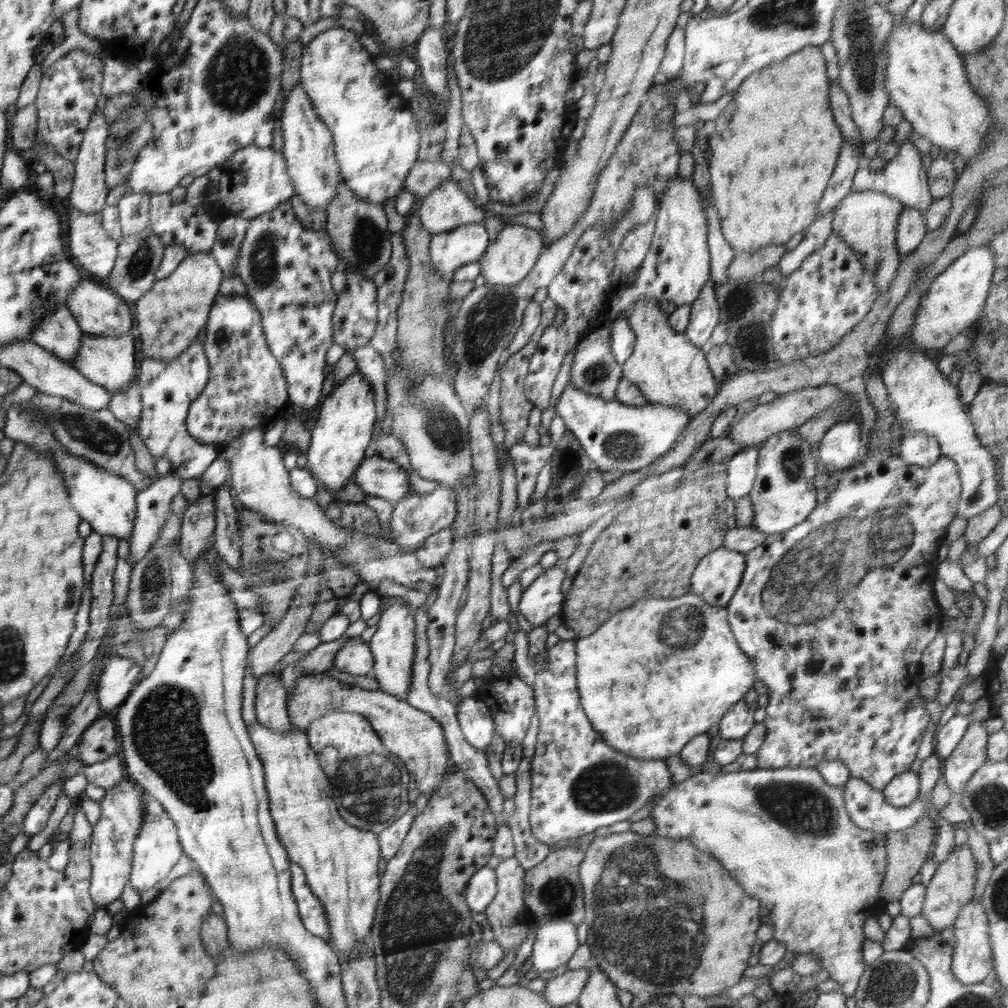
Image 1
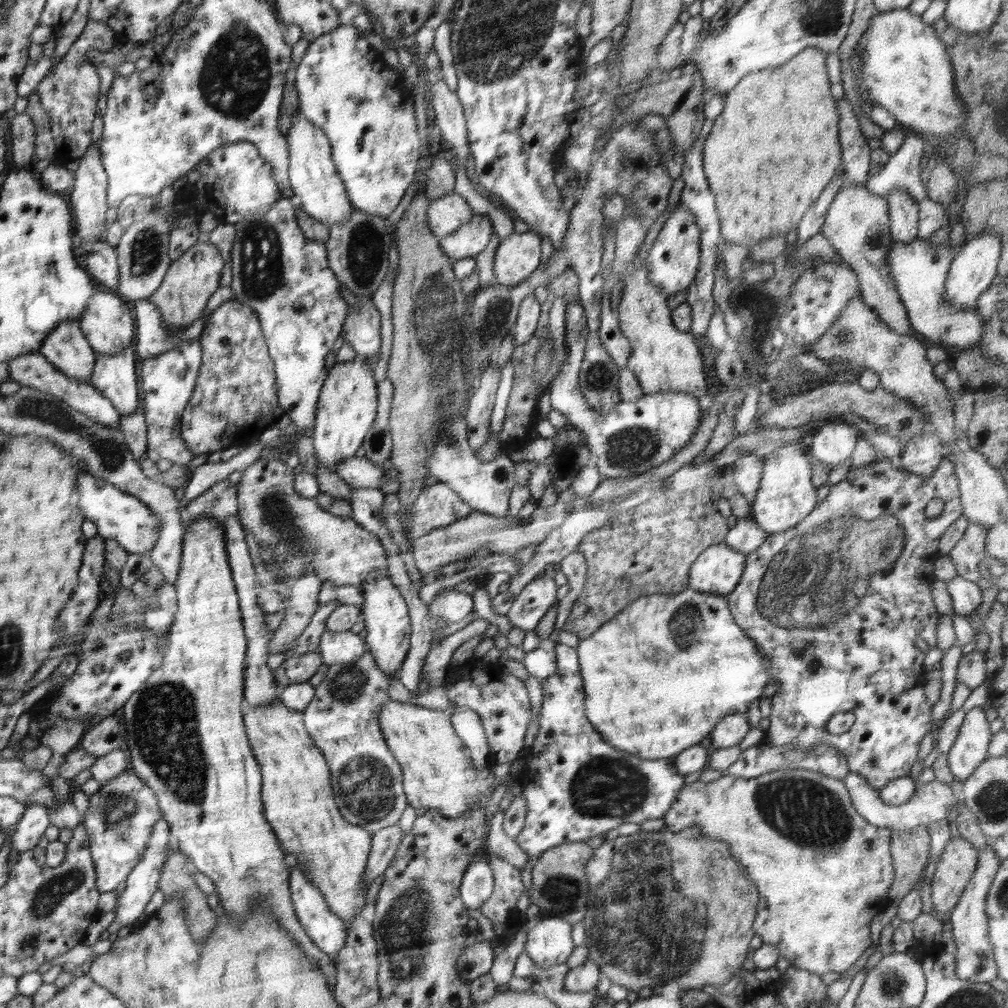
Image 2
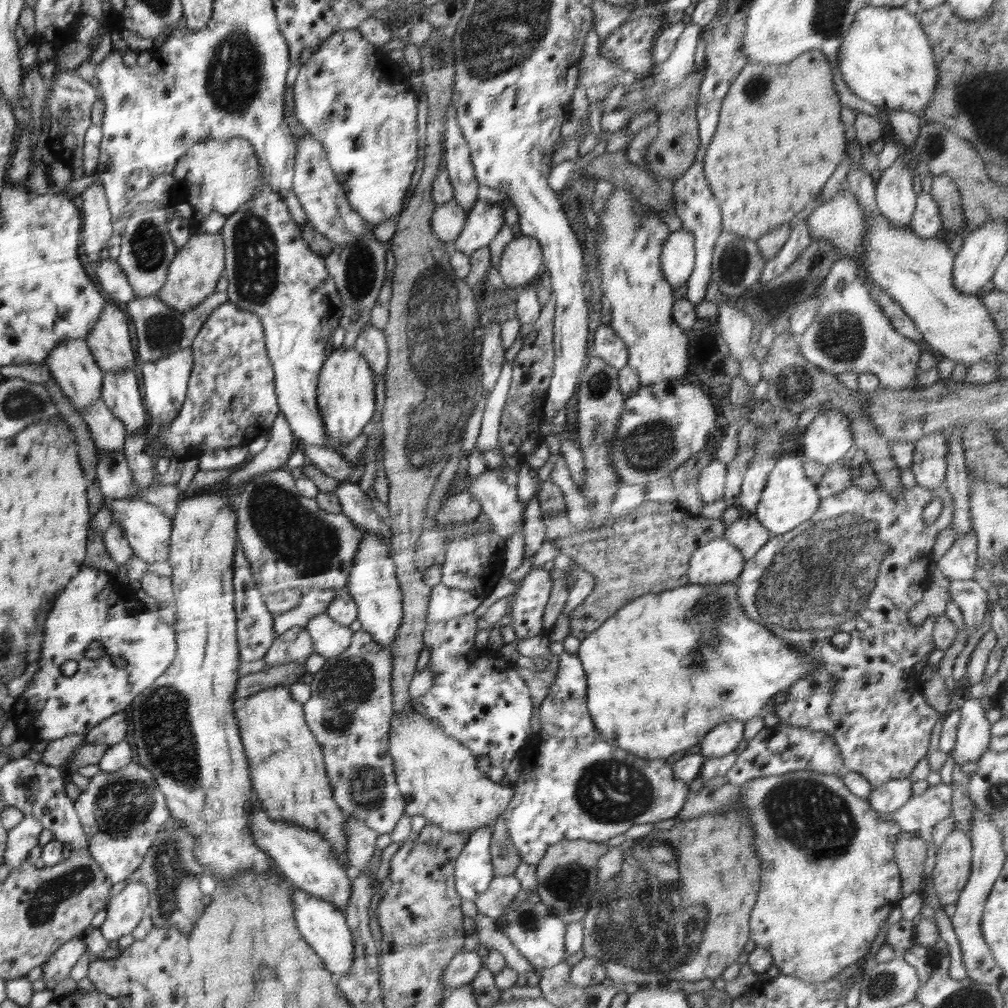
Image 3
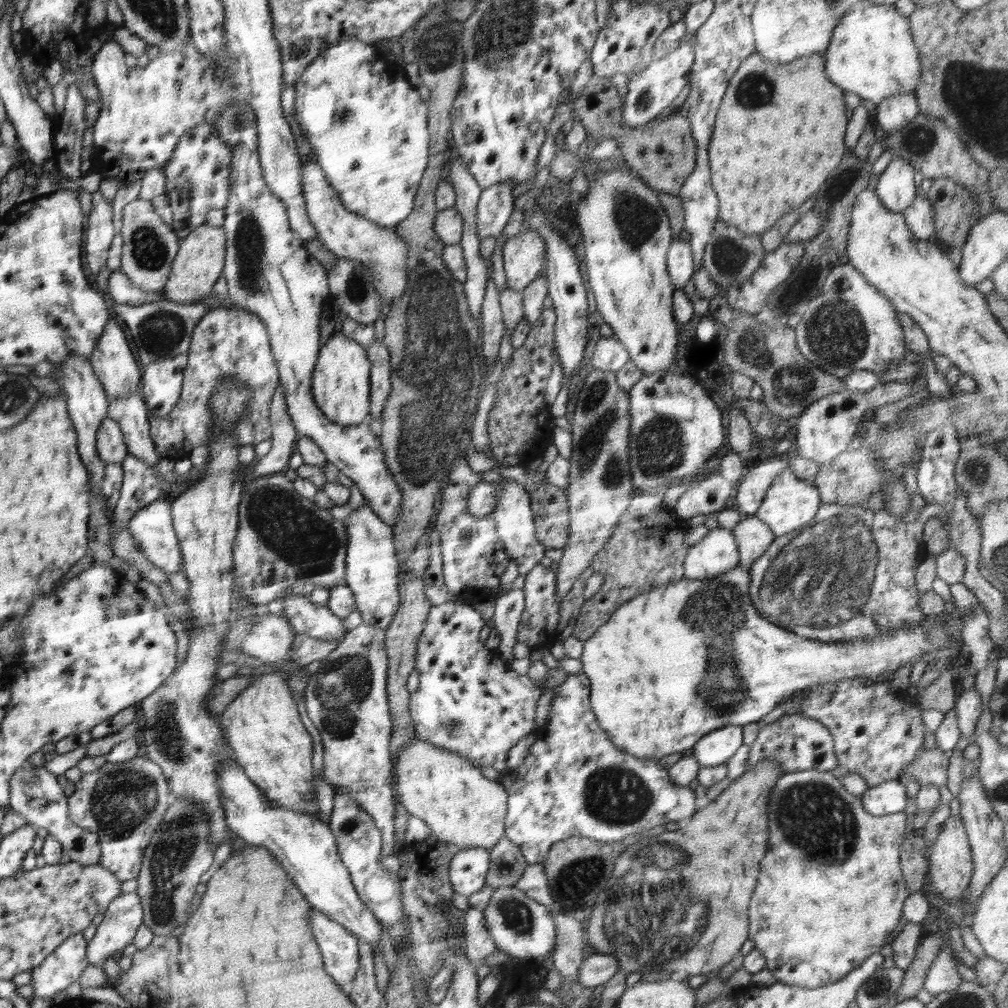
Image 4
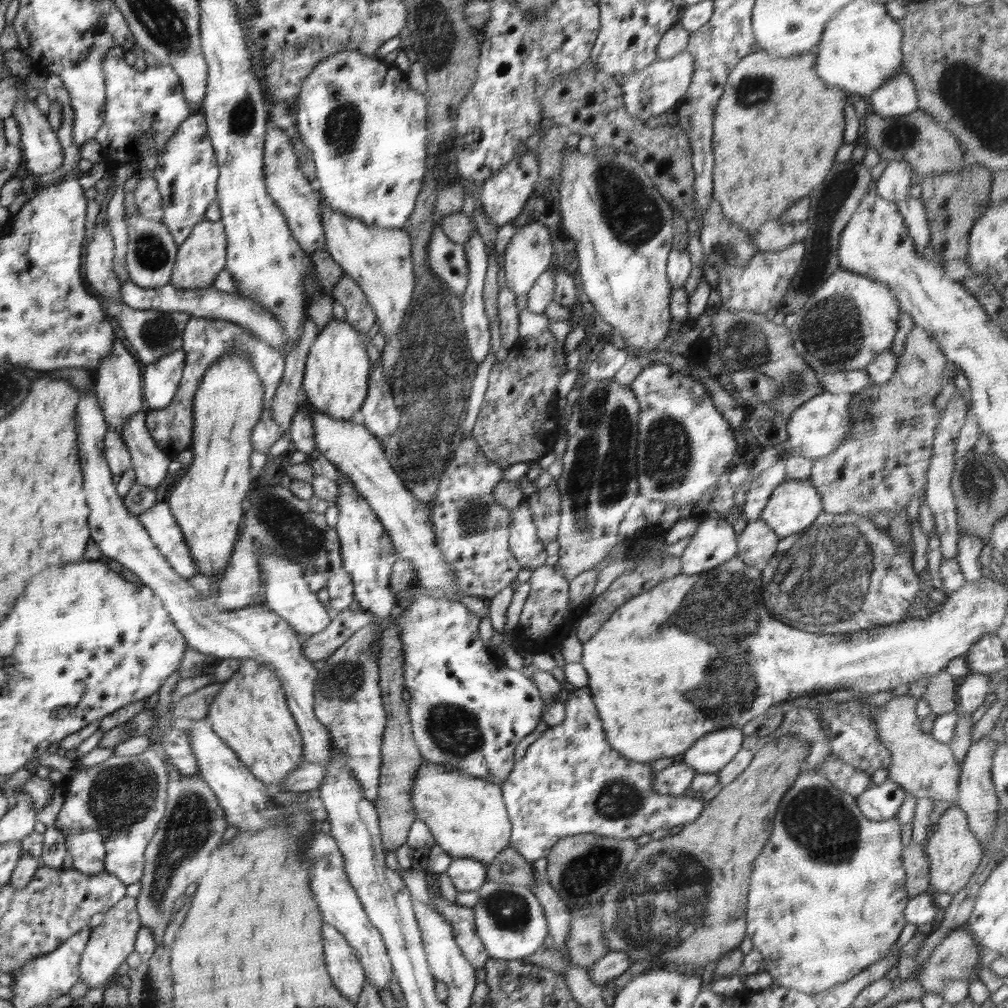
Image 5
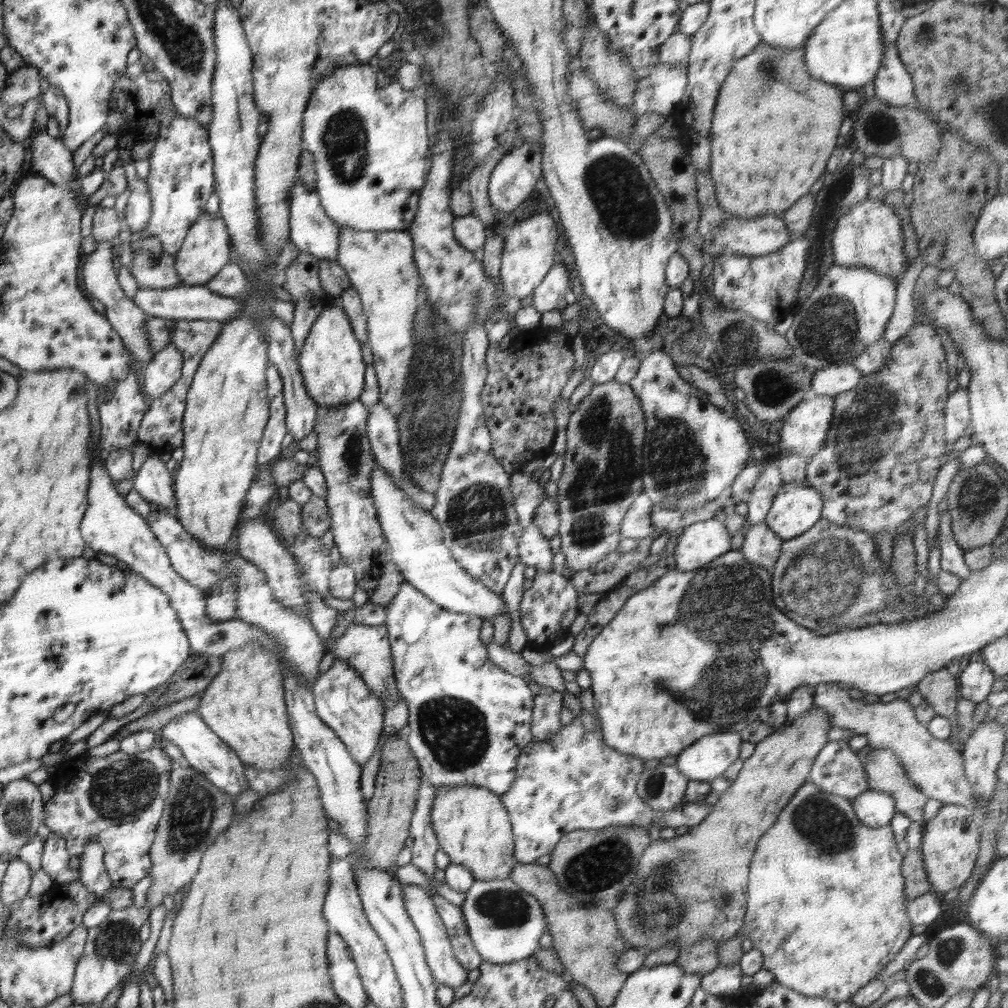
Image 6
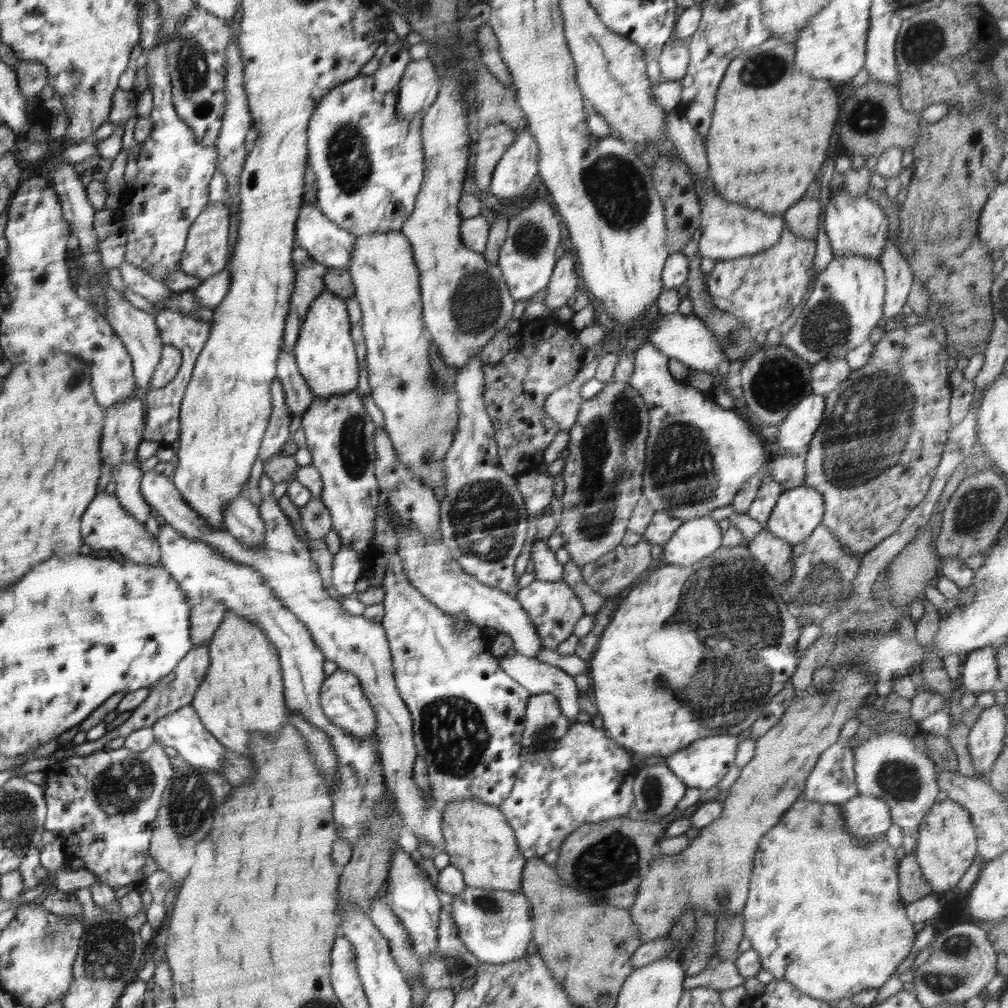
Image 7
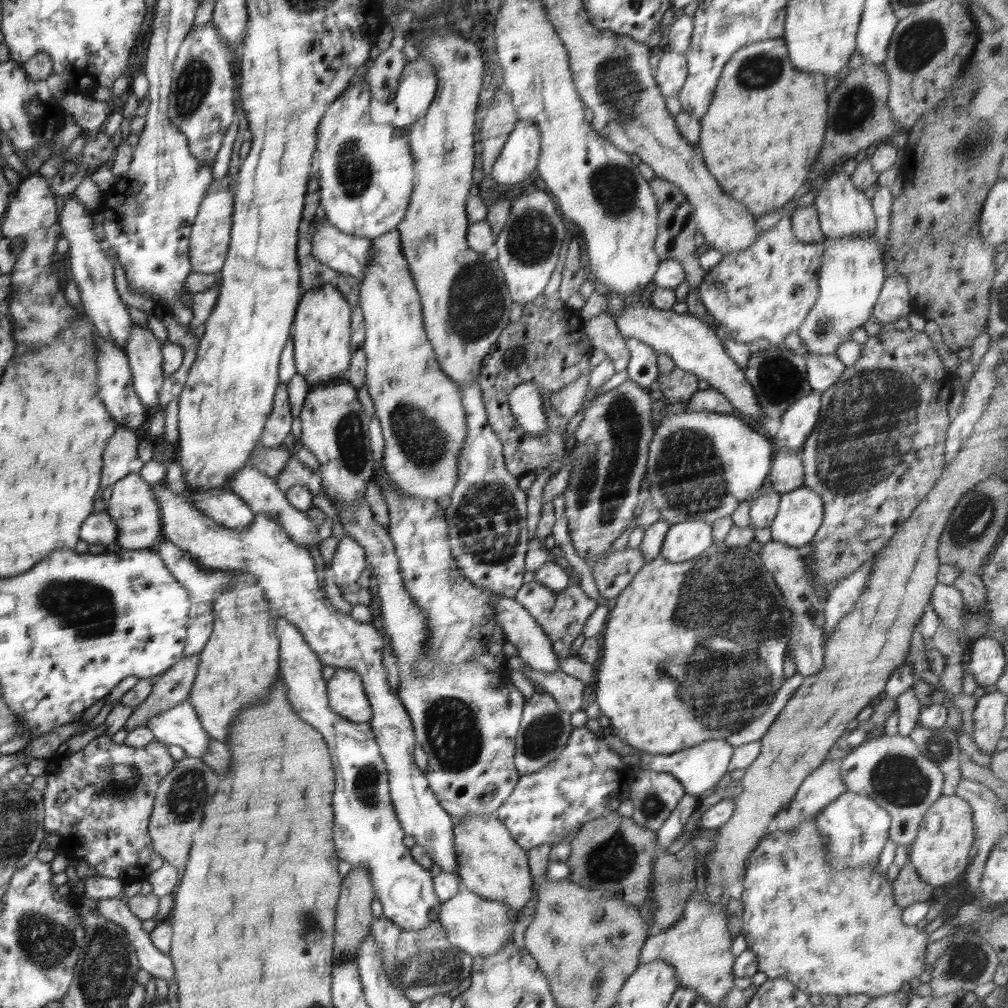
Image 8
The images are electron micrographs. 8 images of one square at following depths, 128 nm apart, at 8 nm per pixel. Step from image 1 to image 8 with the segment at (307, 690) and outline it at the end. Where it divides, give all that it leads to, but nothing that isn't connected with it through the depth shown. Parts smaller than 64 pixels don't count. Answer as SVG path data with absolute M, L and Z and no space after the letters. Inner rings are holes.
M477 814L477 816L469 816L468 818L465 818L465 820L461 820L461 822L455 823L455 827L453 828L453 835L454 835L454 848L457 854L457 861L459 864L459 872L458 875L460 877L460 880L462 884L472 892L475 892L476 894L479 894L480 896L483 896L484 898L487 898L488 900L499 900L500 902L505 902L509 908L511 908L511 912L513 914L516 914L516 921L517 921L517 914L518 911L521 908L524 908L526 906L526 903L534 897L534 886L533 886L533 876L531 875L530 869L529 869L529 862L528 862L528 855L527 852L512 838L512 835L510 834L510 831L500 822L496 814Z

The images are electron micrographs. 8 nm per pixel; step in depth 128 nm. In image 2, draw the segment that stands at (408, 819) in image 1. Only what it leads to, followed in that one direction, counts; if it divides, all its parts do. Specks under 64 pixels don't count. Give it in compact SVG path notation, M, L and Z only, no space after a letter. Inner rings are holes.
M399 823L372 834L370 852L362 875L365 884L370 885L378 876L384 874L398 850L403 836L404 833L401 831Z

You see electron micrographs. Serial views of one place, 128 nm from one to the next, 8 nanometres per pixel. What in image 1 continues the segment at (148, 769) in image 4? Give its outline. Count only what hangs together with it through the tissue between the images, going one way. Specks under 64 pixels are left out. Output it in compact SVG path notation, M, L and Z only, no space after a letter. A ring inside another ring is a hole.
M129 777L106 790L101 802L101 817L93 826L92 836L92 885L90 894L98 906L104 908L120 896L128 884L130 868L133 868L134 844L142 829L145 816L143 790Z

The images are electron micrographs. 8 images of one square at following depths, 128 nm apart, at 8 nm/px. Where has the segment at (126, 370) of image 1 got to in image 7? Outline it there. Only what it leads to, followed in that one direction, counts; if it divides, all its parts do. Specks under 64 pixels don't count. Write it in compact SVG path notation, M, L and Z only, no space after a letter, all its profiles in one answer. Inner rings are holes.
M154 470L143 474L140 494L144 502L154 508L164 524L182 533L186 539L201 540L213 546L224 558L253 566L263 576L263 580L266 580L274 597L306 625L314 644L322 651L325 660L336 662L338 669L346 670L358 677L362 692L370 701L376 715L374 739L378 740L381 772L385 786L393 796L393 806L399 812L403 824L414 832L418 840L427 840L435 852L445 852L441 825L445 810L441 805L427 805L425 794L413 779L413 766L418 757L412 736L413 720L395 685L392 655L384 627L381 623L372 622L362 615L354 616L346 612L338 601L330 598L324 589L316 563L311 560L310 551L296 536L291 520L284 515L278 506L279 502L272 498L275 483L264 473L259 484L262 495L262 504L258 506L259 515L266 524L261 549L245 547L225 530L212 530L202 518L198 518L199 514L184 502L170 478L162 477L162 474Z

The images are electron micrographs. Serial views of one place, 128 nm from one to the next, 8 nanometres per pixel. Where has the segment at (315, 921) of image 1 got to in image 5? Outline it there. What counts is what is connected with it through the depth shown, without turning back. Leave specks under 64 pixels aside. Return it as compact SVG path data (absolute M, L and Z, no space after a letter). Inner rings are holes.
M325 922L322 927L322 944L324 964L334 987L350 1003L355 1004L366 982L356 951L348 945L342 933Z

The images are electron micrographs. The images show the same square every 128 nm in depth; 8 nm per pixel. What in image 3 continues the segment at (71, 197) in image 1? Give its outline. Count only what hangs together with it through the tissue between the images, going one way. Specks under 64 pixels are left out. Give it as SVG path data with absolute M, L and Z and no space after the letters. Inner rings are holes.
M101 181L78 195L83 214L83 252L90 262L98 261L100 251L113 236L111 212Z

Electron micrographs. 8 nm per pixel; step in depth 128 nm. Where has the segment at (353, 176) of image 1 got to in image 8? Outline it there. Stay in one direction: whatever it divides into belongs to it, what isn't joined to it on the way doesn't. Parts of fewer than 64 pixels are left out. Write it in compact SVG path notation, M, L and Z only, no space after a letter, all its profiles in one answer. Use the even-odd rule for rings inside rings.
M365 82L348 88L326 109L317 130L314 167L321 194L319 211L338 230L373 239L396 229L406 214L415 183L409 149L409 127L375 124L370 115L370 89Z

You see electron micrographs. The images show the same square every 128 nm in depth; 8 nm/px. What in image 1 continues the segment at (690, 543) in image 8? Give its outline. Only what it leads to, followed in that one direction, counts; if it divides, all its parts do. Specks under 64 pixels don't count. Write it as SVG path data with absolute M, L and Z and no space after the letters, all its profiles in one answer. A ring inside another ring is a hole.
M720 547L698 561L691 576L691 591L710 606L728 606L742 580L745 554Z

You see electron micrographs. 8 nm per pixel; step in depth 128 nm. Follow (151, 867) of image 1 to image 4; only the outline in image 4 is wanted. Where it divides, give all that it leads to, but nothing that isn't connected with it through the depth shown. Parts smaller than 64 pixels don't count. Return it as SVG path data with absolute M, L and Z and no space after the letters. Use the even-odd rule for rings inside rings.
M128 892L119 895L106 909L103 921L96 929L96 936L90 940L86 961L92 967L102 967L108 957L117 957L124 950L130 950L134 942L138 942L138 930L142 930L145 923L145 907L141 905L141 897L137 893Z

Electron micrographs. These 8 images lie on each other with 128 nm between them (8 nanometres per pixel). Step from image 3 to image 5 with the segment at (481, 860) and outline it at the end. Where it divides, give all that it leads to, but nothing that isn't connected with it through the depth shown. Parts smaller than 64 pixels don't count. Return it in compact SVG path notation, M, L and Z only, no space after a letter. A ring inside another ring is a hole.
M454 858L446 874L451 878L458 893L476 891L487 879L487 867L481 860Z

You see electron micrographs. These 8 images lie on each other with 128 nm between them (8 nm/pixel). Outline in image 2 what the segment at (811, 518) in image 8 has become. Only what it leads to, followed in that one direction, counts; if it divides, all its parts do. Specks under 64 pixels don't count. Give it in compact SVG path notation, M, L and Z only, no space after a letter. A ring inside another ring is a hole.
M798 442L787 444L764 457L760 487L750 516L766 533L782 533L797 527L816 508L818 490L812 485L811 457Z

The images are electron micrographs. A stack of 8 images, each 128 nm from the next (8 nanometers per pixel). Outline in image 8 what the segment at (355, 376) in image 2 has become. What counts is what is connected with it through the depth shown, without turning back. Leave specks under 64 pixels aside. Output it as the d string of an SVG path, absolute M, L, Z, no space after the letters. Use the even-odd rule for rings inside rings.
M333 283L320 285L317 289L307 290L299 300L295 319L293 320L293 357L295 369L306 379L309 388L317 384L327 383L334 379L342 379L351 365L351 306L343 297L343 294L334 286Z

